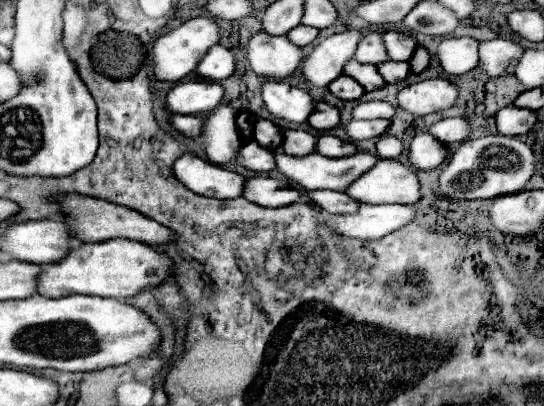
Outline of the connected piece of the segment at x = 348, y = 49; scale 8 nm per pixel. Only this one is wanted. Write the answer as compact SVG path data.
M346 30L324 38L304 58L300 66L302 76L310 80L314 86L328 86L342 74L344 64L354 58L358 42L360 42L358 30Z

